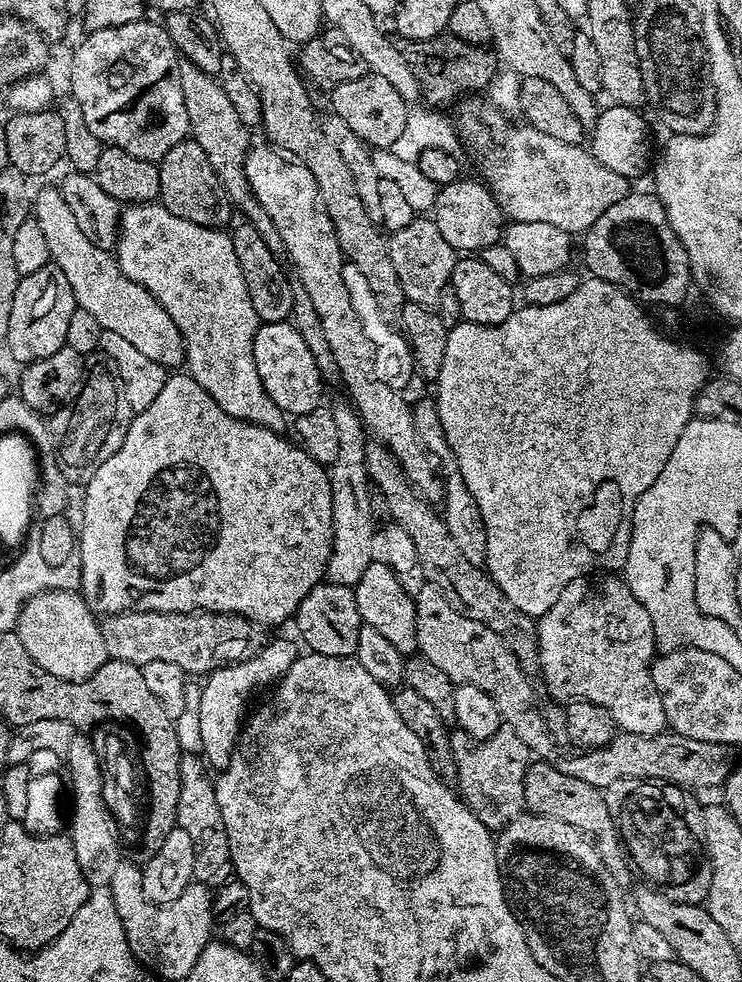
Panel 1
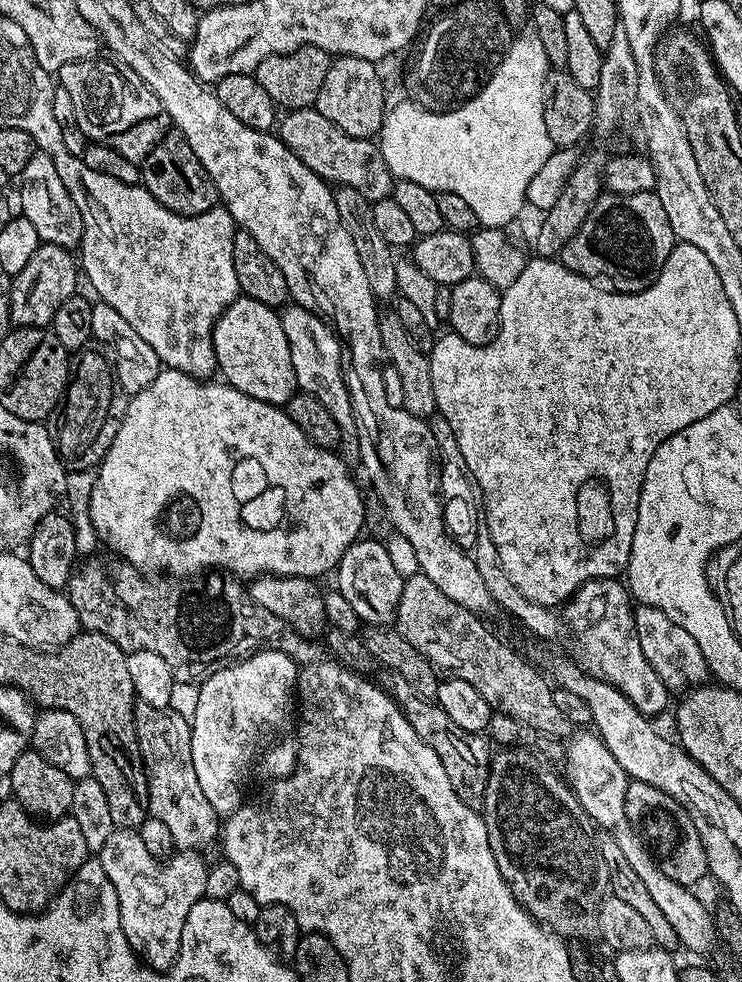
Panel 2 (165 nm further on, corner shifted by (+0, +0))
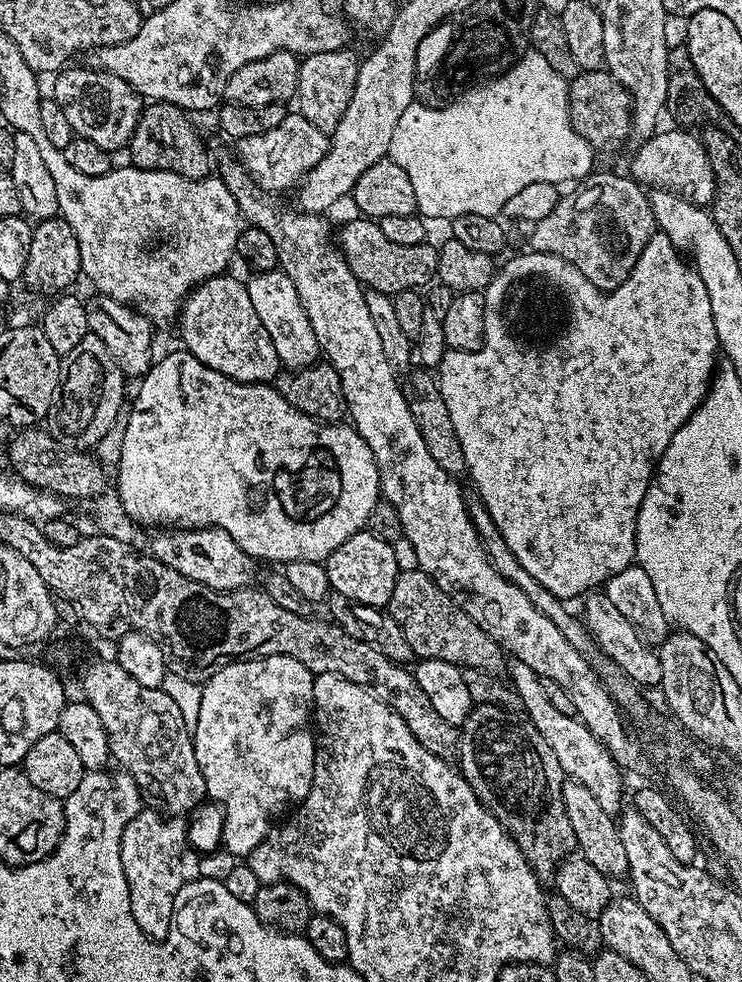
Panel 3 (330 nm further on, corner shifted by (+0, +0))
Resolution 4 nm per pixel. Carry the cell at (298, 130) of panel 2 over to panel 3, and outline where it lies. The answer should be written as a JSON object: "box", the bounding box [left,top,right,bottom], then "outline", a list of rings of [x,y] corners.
{"box":[234,114,329,194],"outline":[[[288,114],[279,126],[274,126],[274,130],[266,130],[266,134],[254,138],[235,141],[234,148],[240,165],[252,176],[256,185],[269,194],[277,194],[276,192],[290,187],[291,184],[299,185],[308,172],[314,170],[318,162],[322,162],[322,158],[328,153],[329,143],[329,133],[318,130],[318,126],[313,126],[311,122],[306,122],[304,116]]]}

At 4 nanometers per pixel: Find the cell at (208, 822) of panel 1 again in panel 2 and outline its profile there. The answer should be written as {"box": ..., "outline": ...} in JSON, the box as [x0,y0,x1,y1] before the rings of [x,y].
{"box":[134,703,222,850],"outline":[[[142,703],[135,705],[134,719],[140,757],[148,773],[150,815],[166,824],[177,849],[204,850],[215,836],[217,839],[221,835],[222,820],[216,815],[214,806],[206,802],[206,794],[202,794],[202,786],[198,786],[198,774],[194,774],[190,721],[169,707],[155,708]]]}

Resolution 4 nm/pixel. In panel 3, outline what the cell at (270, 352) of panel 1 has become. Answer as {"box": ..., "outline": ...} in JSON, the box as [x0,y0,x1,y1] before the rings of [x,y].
{"box":[178,274,282,384],"outline":[[[225,274],[196,285],[184,302],[178,317],[179,324],[180,336],[184,339],[183,347],[186,351],[210,370],[218,370],[218,374],[229,376],[231,380],[236,380],[240,384],[266,384],[275,381],[282,371],[278,350],[274,350],[274,342],[270,342],[270,334],[266,334],[262,318],[254,314],[248,285],[243,279],[235,280],[232,274]]]}

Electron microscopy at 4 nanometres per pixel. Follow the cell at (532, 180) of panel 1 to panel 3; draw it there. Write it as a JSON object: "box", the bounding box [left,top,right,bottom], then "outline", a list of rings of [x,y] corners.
{"box":[630,130,716,206],"outline":[[[676,130],[680,132],[657,131],[656,135],[651,136],[639,145],[640,149],[632,156],[632,169],[630,175],[635,183],[641,186],[649,186],[656,190],[666,192],[677,192],[682,198],[686,198],[692,204],[701,206],[711,205],[712,199],[716,196],[716,179],[714,178],[714,166],[710,166],[710,158],[704,149],[703,139],[699,135],[691,136],[688,130]]]}

